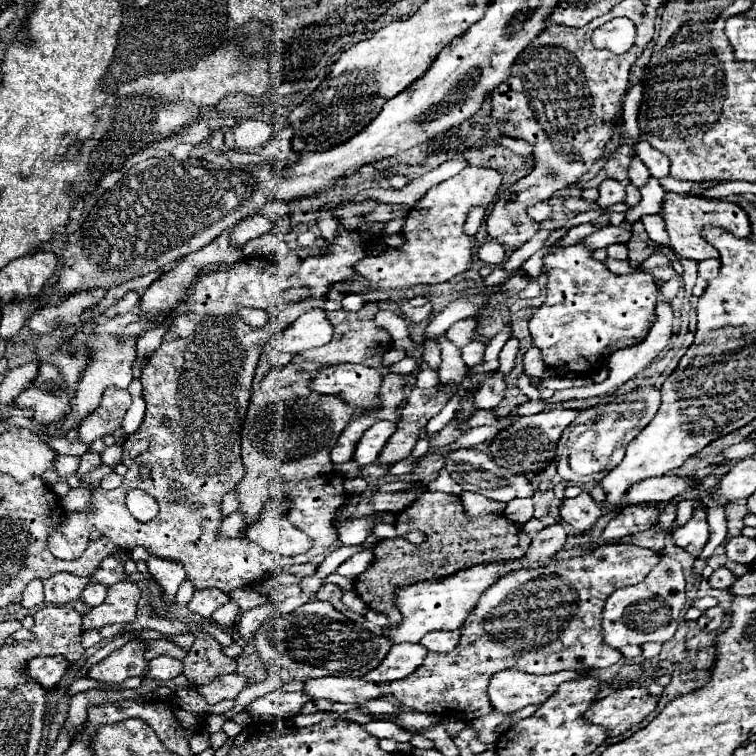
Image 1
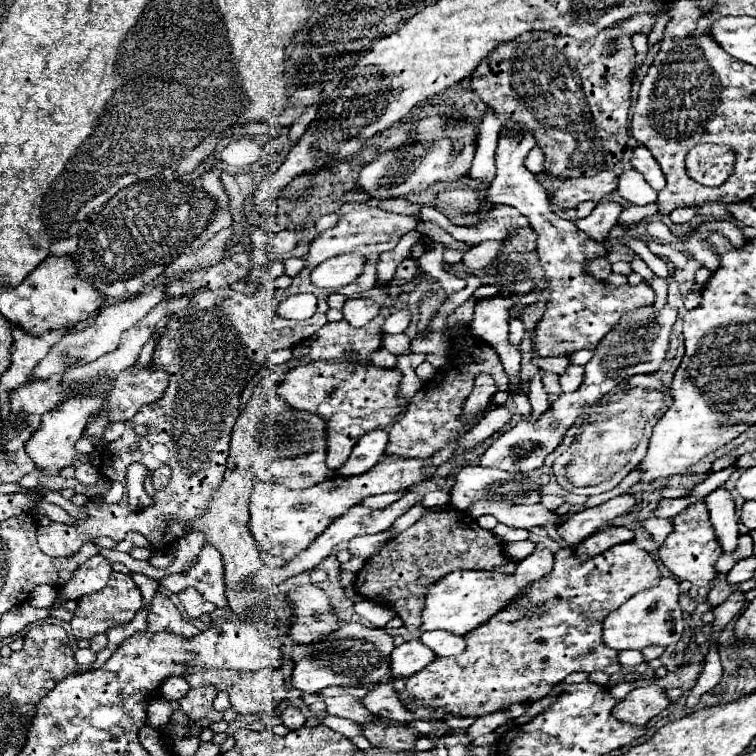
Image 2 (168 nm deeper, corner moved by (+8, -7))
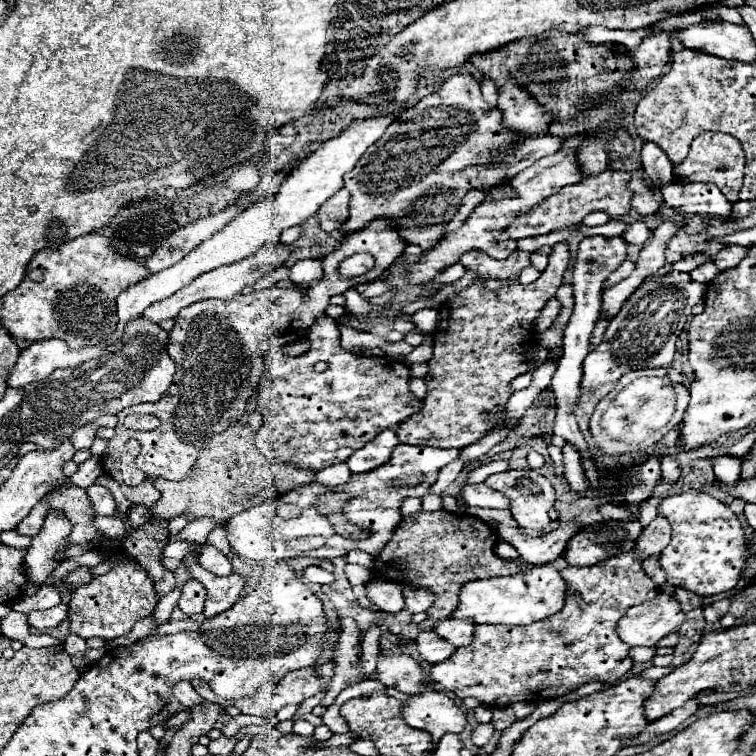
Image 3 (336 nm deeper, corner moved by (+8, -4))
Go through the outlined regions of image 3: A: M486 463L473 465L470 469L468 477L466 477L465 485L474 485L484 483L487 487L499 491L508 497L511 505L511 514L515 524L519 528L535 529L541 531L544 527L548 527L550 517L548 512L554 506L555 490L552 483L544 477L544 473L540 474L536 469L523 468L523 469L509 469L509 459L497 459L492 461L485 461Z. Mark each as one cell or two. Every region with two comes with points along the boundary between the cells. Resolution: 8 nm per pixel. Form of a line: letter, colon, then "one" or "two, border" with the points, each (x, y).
A: two, border (509, 469), (494, 472), (482, 481)

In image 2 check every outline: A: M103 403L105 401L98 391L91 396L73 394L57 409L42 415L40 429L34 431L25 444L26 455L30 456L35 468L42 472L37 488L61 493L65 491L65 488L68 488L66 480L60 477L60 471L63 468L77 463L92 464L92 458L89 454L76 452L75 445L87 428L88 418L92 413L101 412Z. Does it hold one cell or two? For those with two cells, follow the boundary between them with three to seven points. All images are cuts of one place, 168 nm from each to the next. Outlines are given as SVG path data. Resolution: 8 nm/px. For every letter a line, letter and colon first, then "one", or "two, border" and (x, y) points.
A: one

